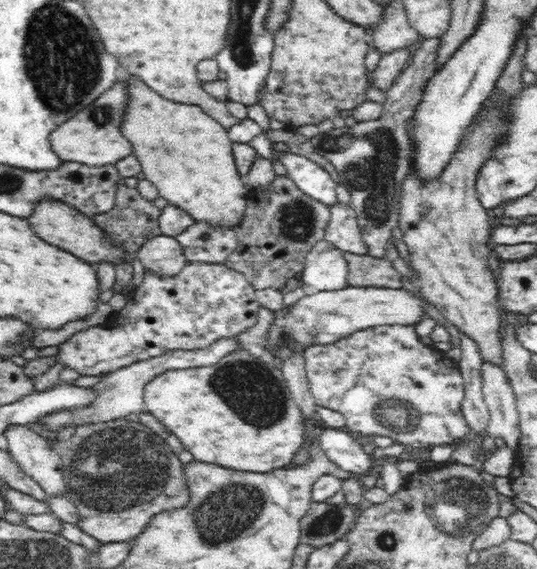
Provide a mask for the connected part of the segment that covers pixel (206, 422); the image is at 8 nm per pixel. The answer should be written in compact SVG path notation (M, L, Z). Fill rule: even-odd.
M244 349L235 351L230 354L222 363L213 364L209 367L196 368L179 368L168 369L156 375L144 387L144 404L146 412L151 414L167 431L170 431L175 437L185 446L185 449L192 457L200 462L217 464L221 467L233 468L241 471L254 471L259 473L267 473L271 470L278 470L279 467L287 466L292 460L297 451L303 447L305 443L306 422L301 417L301 412L298 406L293 401L289 386L285 383L285 378L282 374L282 369L275 367L271 360L264 358L253 357L251 353Z

